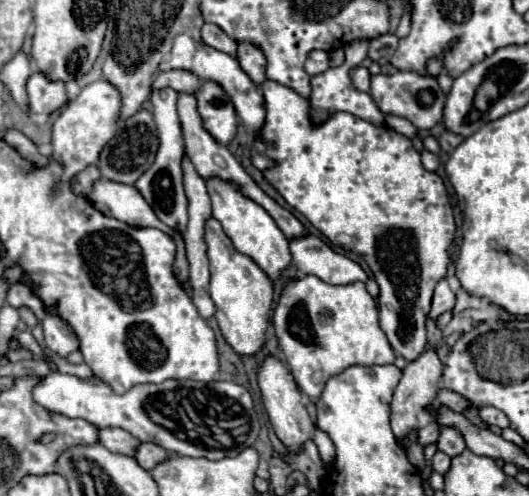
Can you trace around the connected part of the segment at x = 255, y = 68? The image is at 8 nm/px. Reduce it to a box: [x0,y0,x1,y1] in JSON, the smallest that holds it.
[235,42,265,84]

